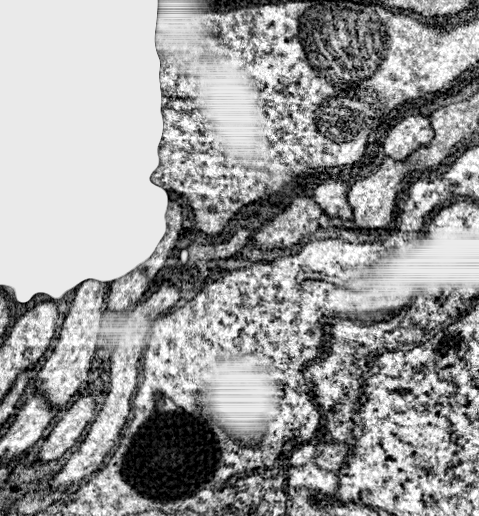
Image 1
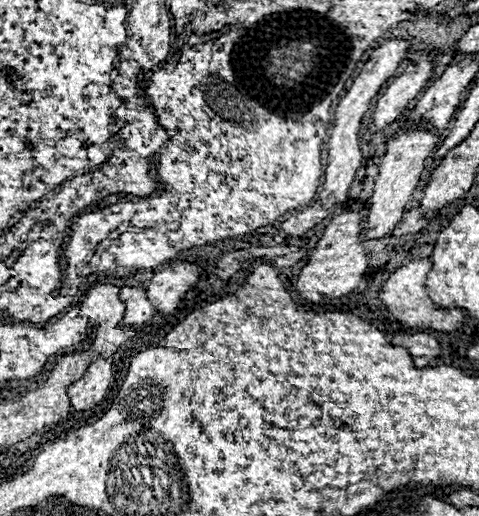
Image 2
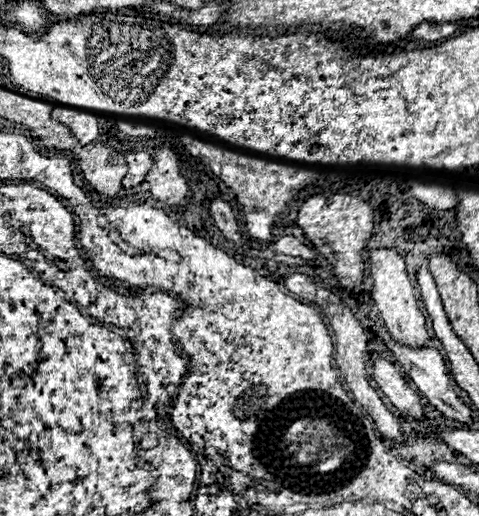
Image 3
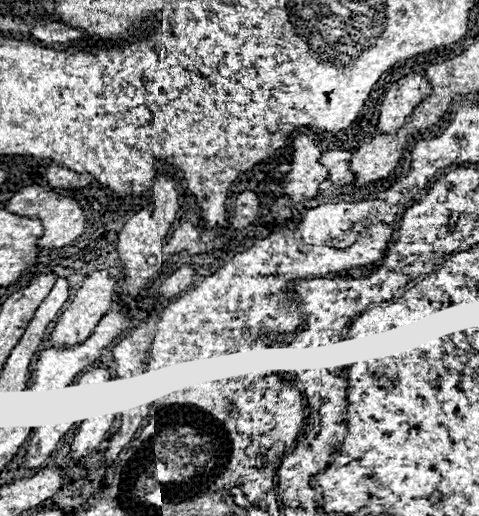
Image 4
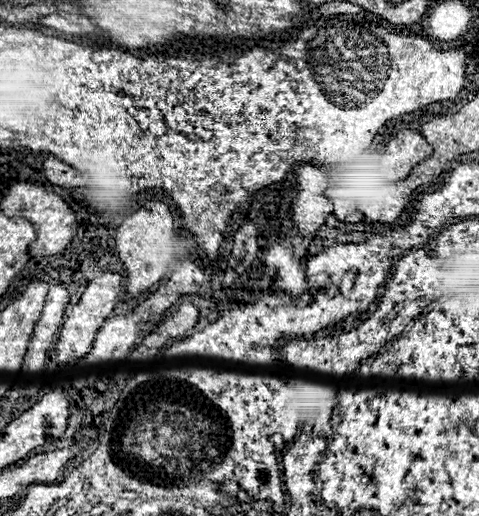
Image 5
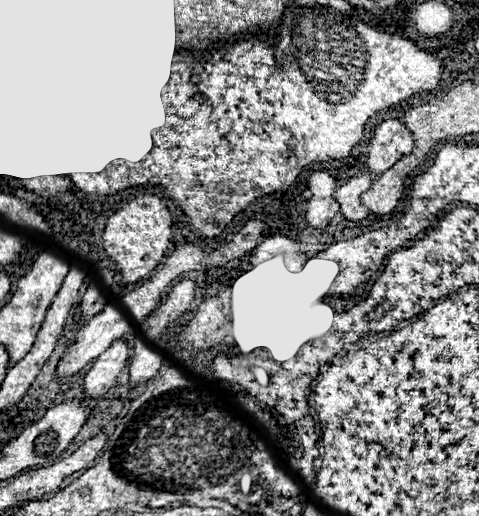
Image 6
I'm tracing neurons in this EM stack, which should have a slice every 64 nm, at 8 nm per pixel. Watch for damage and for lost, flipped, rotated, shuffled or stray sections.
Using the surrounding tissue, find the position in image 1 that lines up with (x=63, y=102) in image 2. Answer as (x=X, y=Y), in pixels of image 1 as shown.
(x=405, y=415)

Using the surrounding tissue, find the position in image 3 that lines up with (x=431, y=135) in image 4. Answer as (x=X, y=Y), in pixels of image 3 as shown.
(x=52, y=152)

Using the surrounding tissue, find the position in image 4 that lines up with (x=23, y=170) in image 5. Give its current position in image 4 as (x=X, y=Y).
(x=25, y=176)

